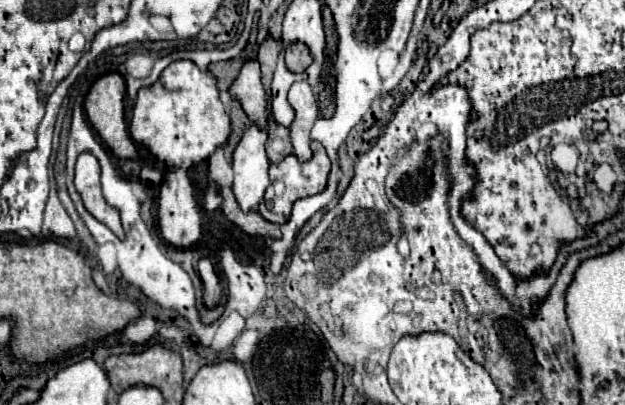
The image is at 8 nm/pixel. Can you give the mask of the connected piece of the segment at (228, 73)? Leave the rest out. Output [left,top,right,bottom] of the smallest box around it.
[208,58,244,92]

